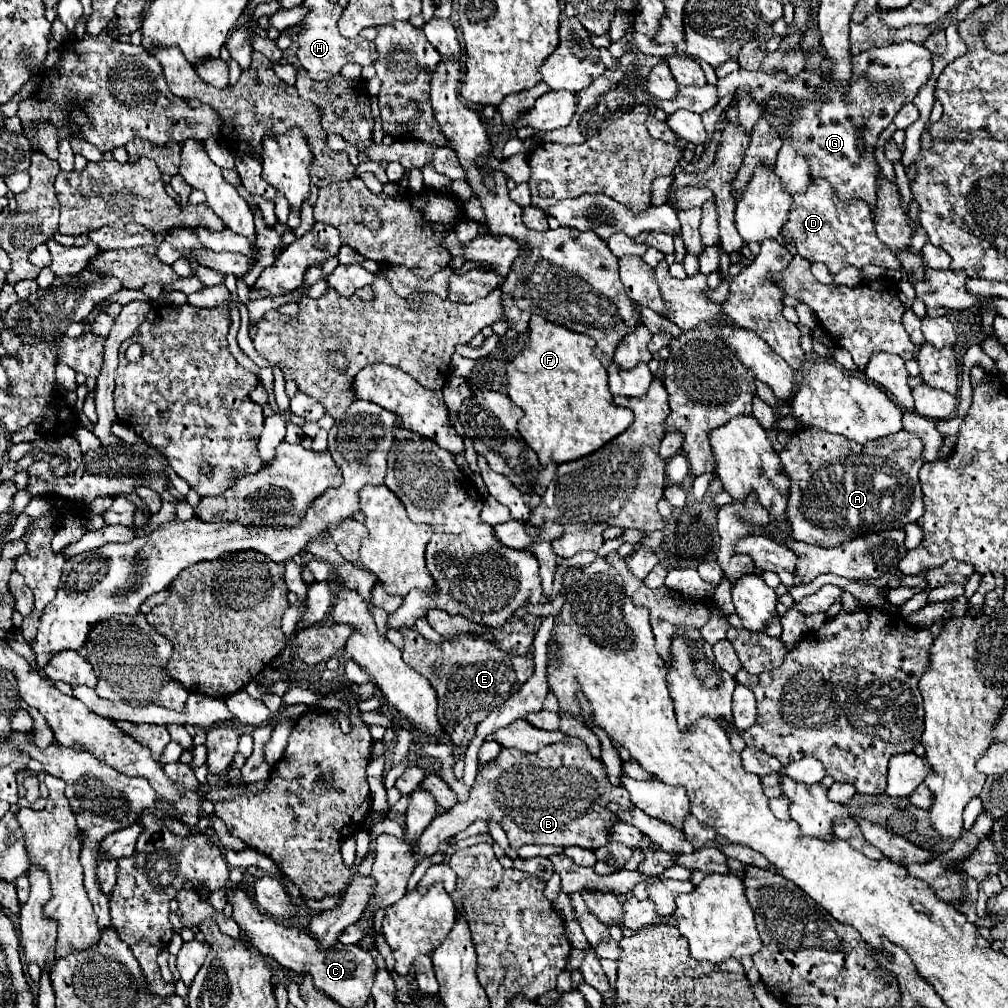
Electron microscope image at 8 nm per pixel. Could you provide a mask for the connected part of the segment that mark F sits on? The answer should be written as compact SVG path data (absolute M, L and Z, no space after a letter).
M533 315L529 321L529 341L515 355L513 361L507 363L507 397L519 405L525 415L519 423L519 435L527 441L531 449L537 451L541 465L545 467L549 461L567 463L575 461L583 455L589 455L603 447L609 439L623 433L633 423L633 411L627 407L615 407L609 391L607 369L595 355L595 343L587 335L569 331L559 327L539 315Z

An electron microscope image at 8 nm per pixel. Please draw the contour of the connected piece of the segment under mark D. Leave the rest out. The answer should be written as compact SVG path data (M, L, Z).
M811 179L805 193L793 197L793 209L789 223L783 225L785 239L797 239L797 253L807 261L825 263L831 273L839 273L845 267L863 269L865 265L879 265L885 269L899 269L899 263L893 255L885 255L885 245L879 245L879 239L873 231L871 207L865 201L841 201L837 193L825 179Z

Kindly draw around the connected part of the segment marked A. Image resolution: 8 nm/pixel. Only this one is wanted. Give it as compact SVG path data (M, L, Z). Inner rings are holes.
M797 427L795 431L791 431L789 443L779 453L783 465L781 473L789 475L791 481L789 503L785 511L791 523L791 537L809 545L837 547L853 537L885 529L901 529L907 523L919 521L919 517L923 515L923 493L917 477L923 465L921 453L921 439L907 431L857 445L849 443L849 439L845 439L843 435L831 435L817 427Z

